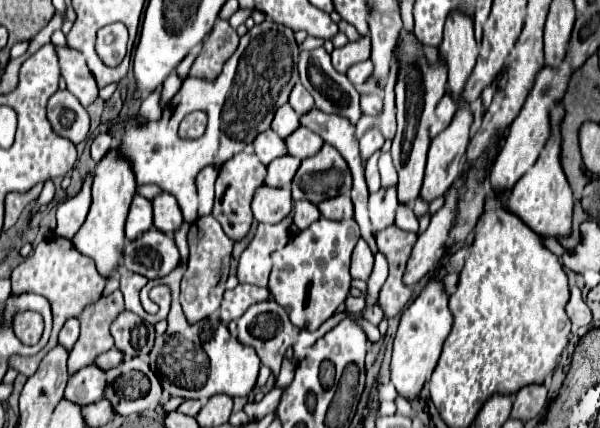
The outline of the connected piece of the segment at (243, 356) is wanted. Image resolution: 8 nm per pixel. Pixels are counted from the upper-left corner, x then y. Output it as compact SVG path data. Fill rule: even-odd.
M182 263L166 277L148 281L144 289L140 291L140 301L144 310L149 314L158 311L158 305L151 301L149 297L150 289L154 285L168 285L172 289L172 309L168 315L168 331L162 335L164 337L164 347L156 359L156 367L160 371L162 379L162 389L170 397L182 397L182 399L210 399L216 393L226 393L230 397L246 397L258 377L260 369L260 359L250 345L242 345L236 337L228 333L228 327L222 321L212 321L212 319L202 319L198 323L188 323L182 307L178 303L178 285L184 275L186 267Z

